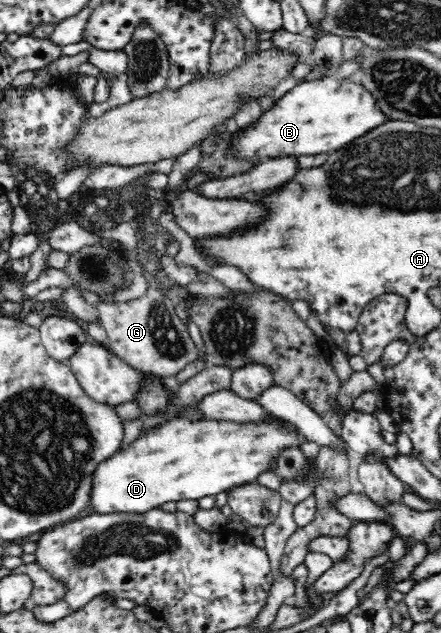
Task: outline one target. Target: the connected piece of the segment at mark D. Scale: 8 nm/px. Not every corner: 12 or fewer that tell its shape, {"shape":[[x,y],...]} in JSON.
{"shape":[[174,418],[94,467],[94,514],[252,483],[298,433]]}

